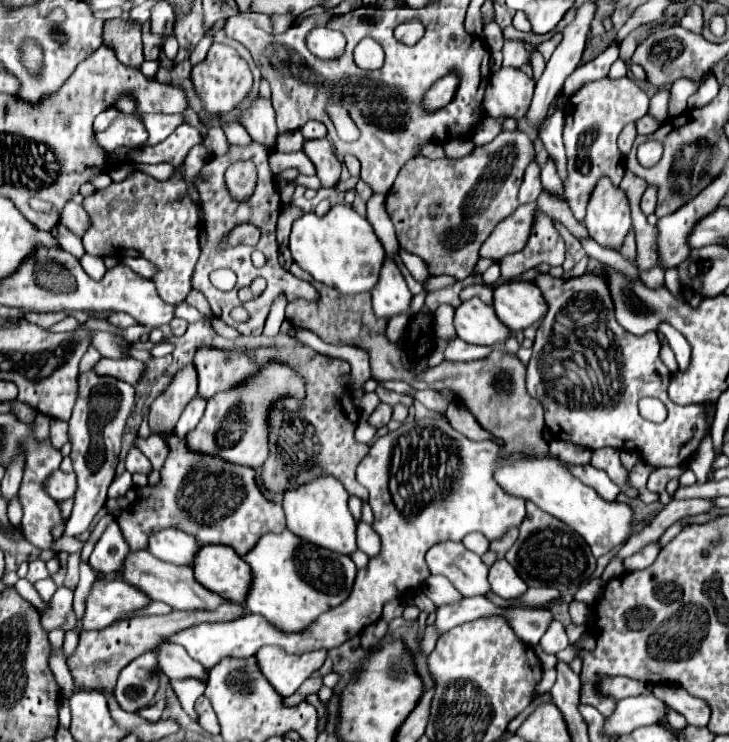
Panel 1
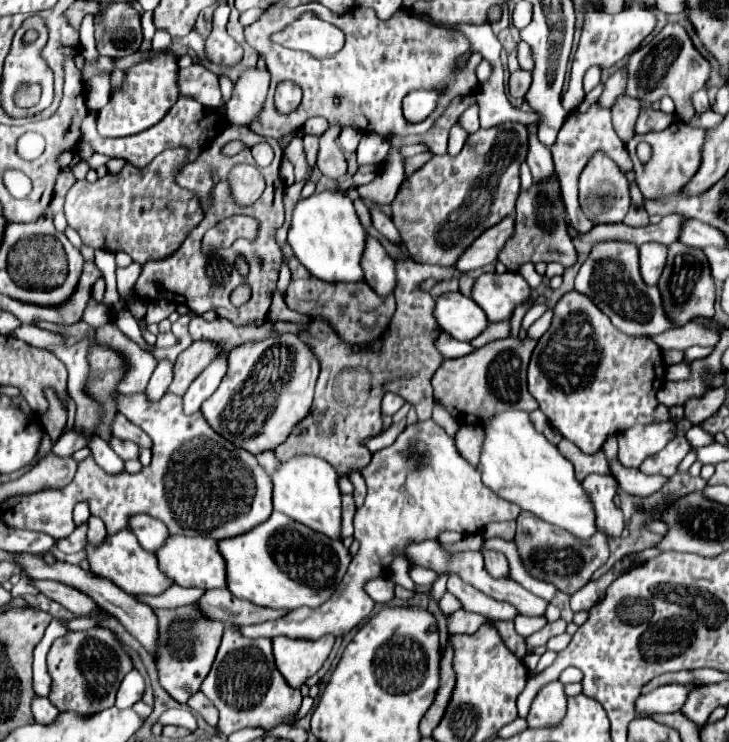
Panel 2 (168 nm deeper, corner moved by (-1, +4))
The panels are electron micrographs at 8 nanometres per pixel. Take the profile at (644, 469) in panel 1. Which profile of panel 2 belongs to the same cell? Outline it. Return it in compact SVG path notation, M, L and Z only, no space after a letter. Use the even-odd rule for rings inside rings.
M675 436L661 452L657 452L655 456L649 456L647 460L643 460L639 470L645 472L645 474L673 476L677 472L677 466L681 464L681 460L687 456L689 450L691 450L691 446L687 444L685 436Z

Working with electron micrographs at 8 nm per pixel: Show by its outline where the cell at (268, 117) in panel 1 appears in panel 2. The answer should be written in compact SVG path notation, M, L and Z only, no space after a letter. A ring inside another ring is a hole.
M247 68L241 72L233 86L231 100L227 102L227 120L237 126L247 126L253 116L263 108L269 90L269 72L261 68Z

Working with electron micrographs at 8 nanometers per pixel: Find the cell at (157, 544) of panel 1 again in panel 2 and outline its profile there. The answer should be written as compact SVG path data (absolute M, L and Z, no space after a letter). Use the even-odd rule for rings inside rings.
M139 514L135 518L131 516L131 520L127 520L127 528L129 528L129 532L135 534L135 538L139 540L139 544L147 552L155 552L169 538L167 526L161 524L155 518L147 516L147 514Z

